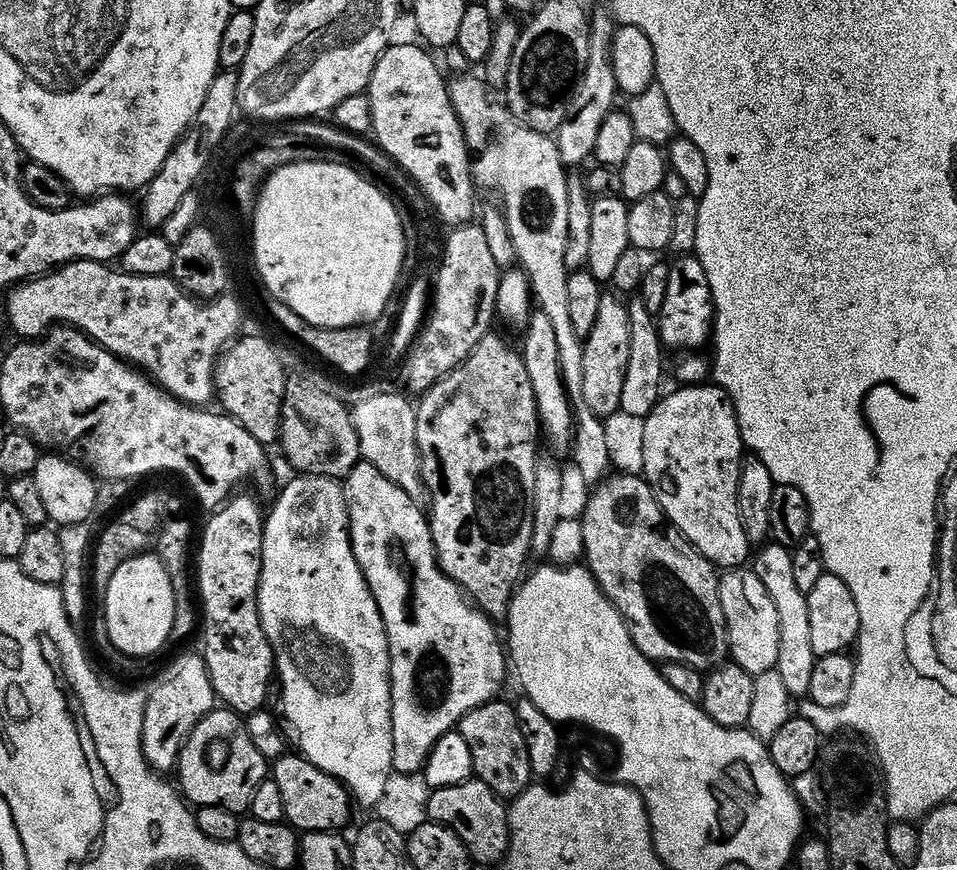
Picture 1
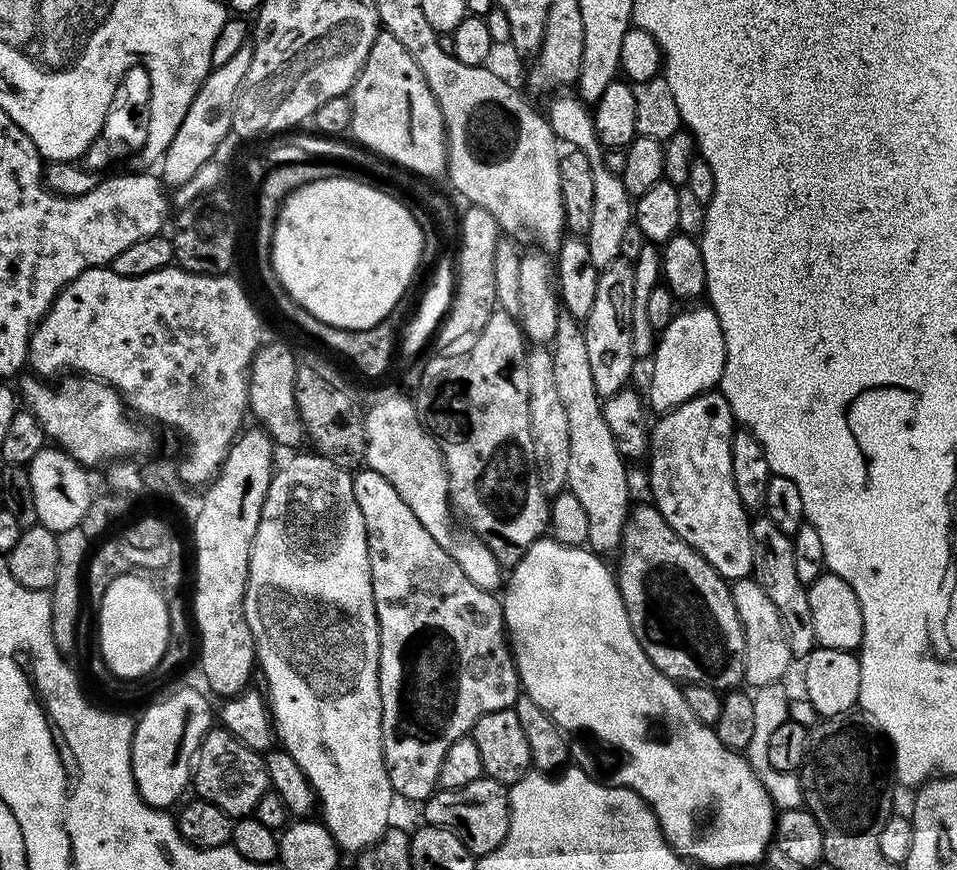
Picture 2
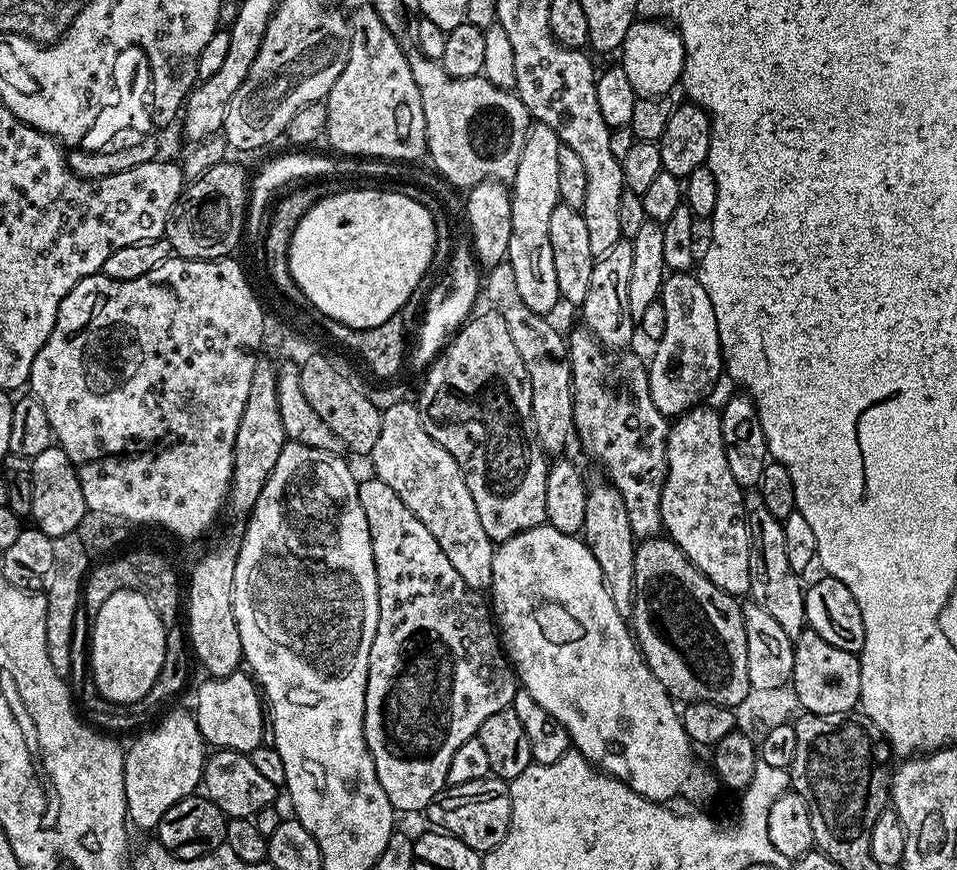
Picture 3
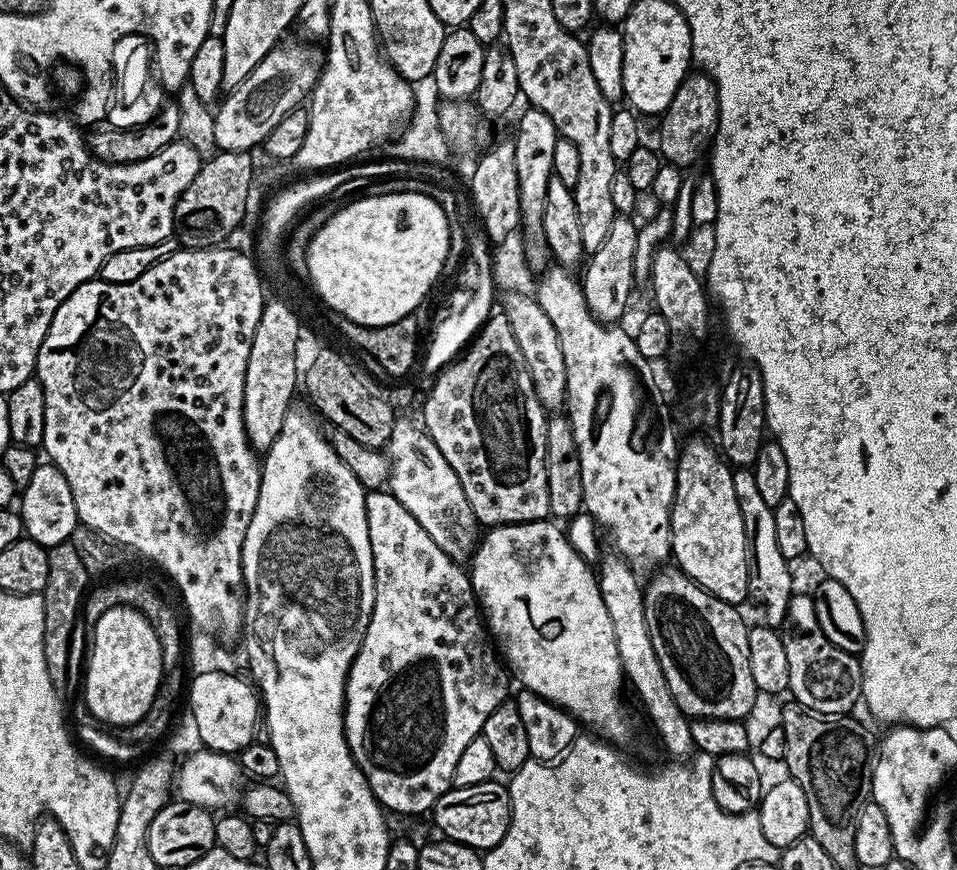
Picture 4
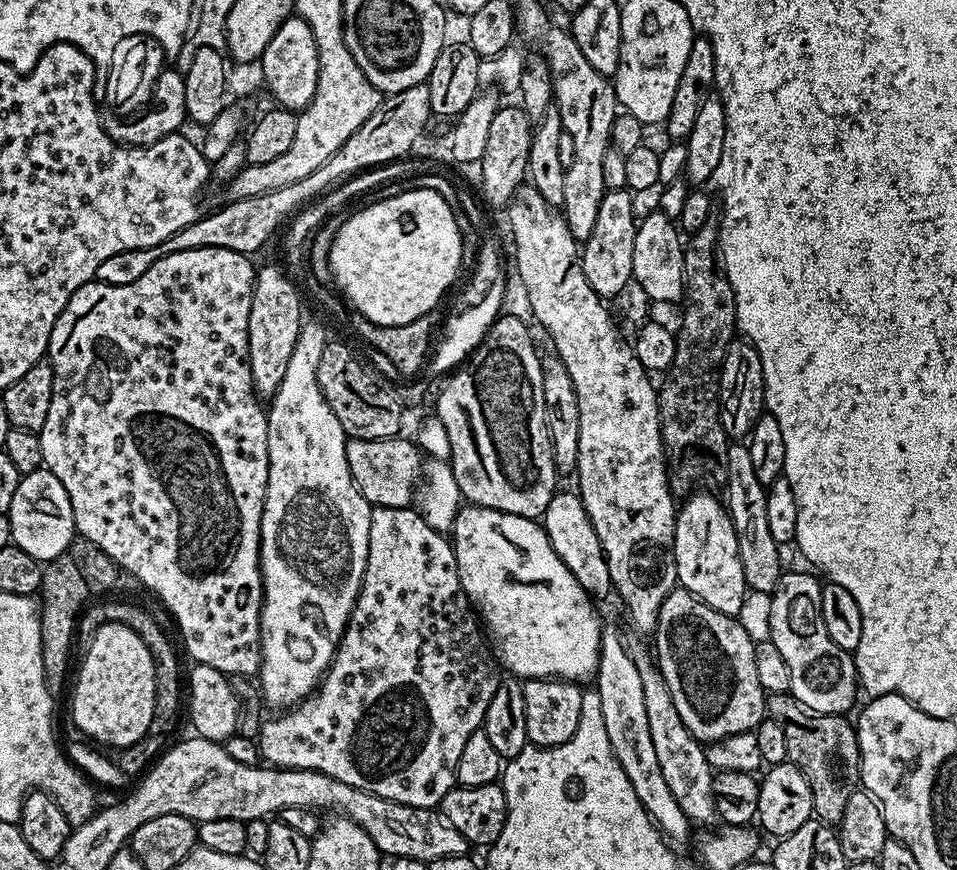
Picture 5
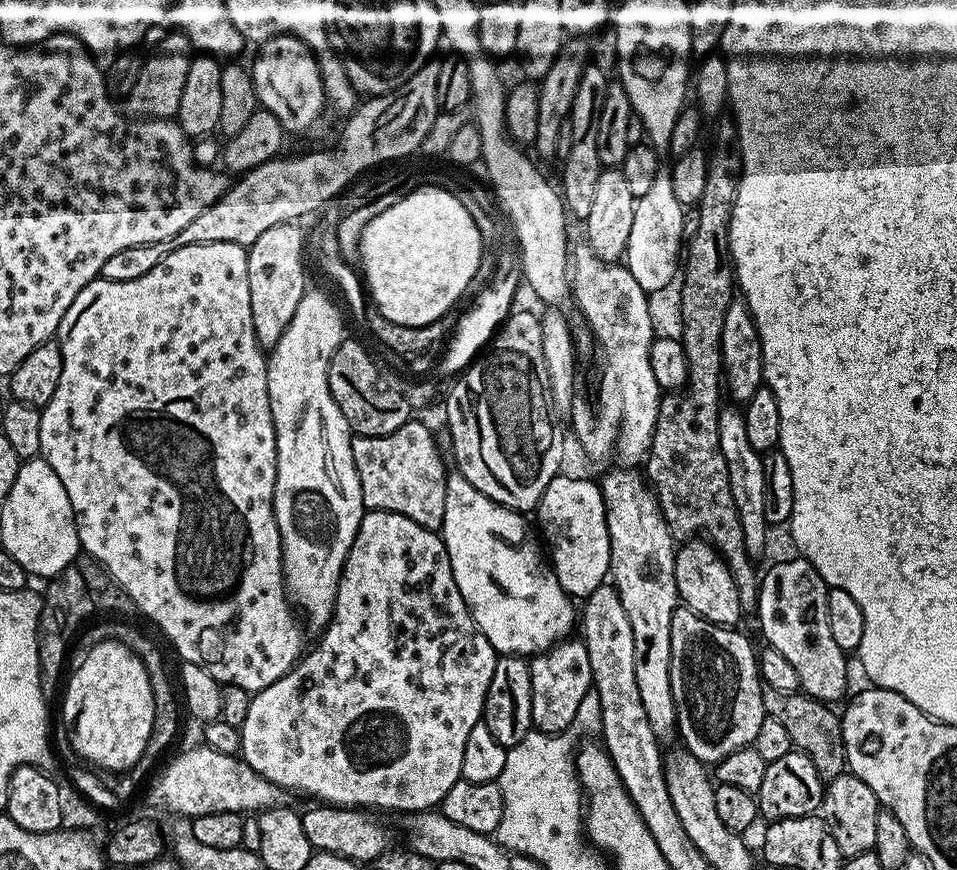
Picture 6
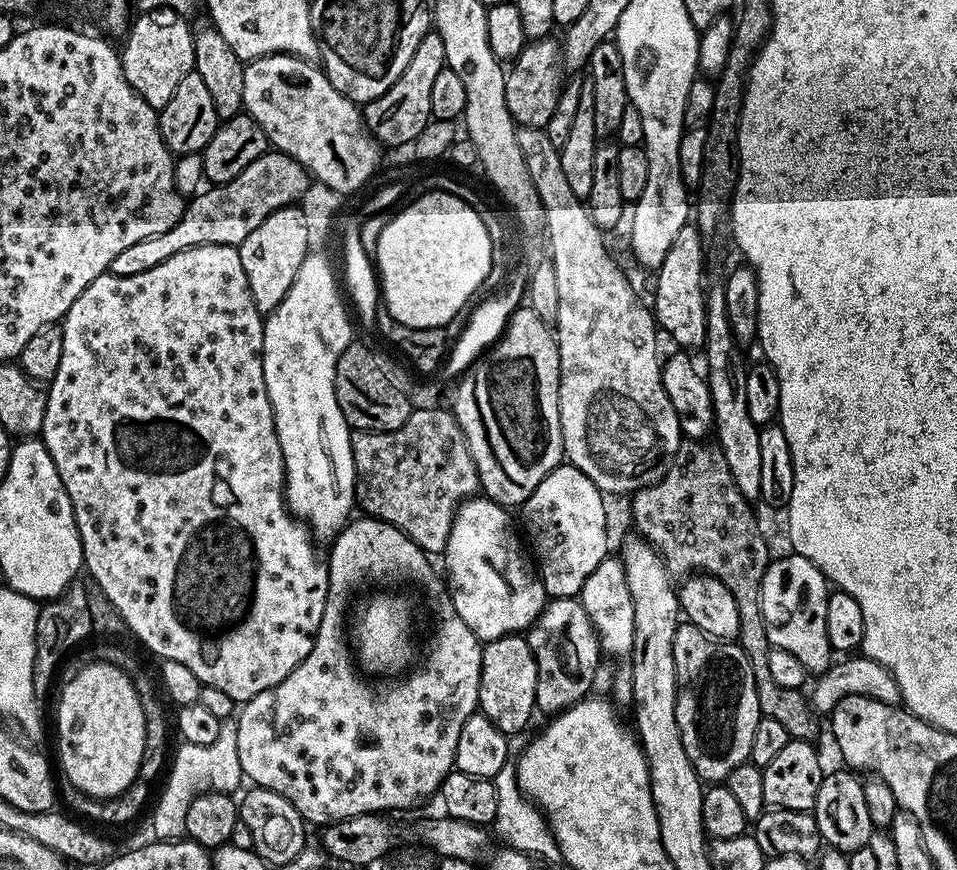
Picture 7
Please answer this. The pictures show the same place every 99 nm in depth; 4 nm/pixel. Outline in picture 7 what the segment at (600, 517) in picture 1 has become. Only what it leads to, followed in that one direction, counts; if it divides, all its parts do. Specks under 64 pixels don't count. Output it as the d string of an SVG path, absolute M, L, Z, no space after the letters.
M687 622L676 625L674 634L674 670L676 671L676 717L682 734L682 746L704 782L724 782L738 766L749 763L750 746L754 746L754 730L762 715L754 670L739 643L716 640Z

